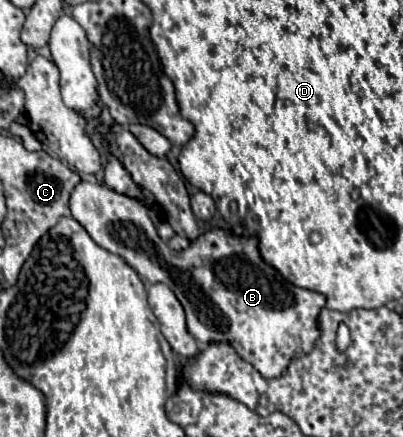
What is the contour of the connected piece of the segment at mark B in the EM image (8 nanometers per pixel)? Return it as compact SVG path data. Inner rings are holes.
M81 181L73 189L69 197L69 209L73 219L83 225L83 229L99 247L123 257L143 279L151 283L165 283L177 295L187 315L187 329L197 341L201 341L203 345L211 341L229 341L233 349L263 377L279 377L295 355L311 351L313 343L317 341L317 315L325 307L325 297L321 293L301 289L285 281L271 265L261 259L255 237L245 239L225 233L221 229L213 229L193 241L189 249L175 251L157 235L157 229L149 219L147 209L137 199L119 195L105 185L87 181Z

